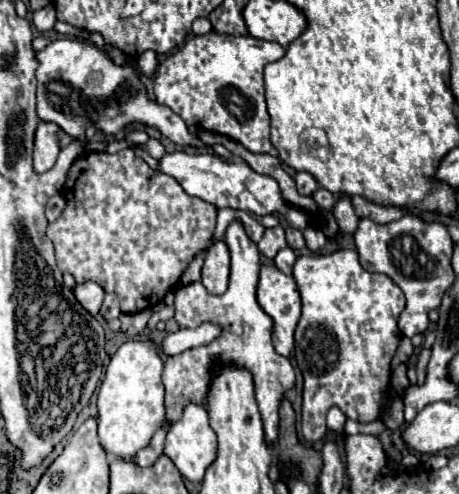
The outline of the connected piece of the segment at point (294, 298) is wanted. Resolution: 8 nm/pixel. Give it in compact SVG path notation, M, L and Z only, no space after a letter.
M264 264L258 282L258 302L274 320L274 348L282 356L294 350L294 330L300 318L300 294L292 276L282 274L276 266Z

